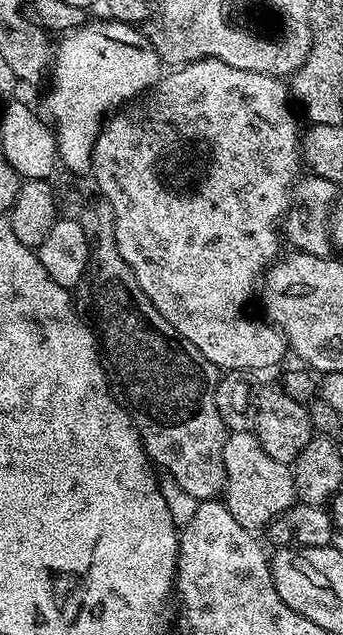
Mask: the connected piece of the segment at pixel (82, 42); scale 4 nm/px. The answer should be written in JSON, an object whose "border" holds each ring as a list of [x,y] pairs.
{"border":[[[88,20],[60,37],[49,67],[51,87],[37,105],[43,121],[55,132],[62,169],[75,174],[90,171],[95,141],[108,115],[154,86],[165,70],[159,63],[160,51],[157,46],[155,51],[138,25],[106,21]]]}

